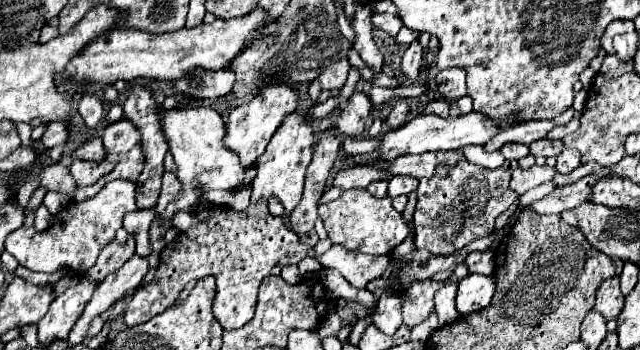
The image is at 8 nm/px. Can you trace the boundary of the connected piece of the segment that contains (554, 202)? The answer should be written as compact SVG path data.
M589 173L583 179L579 179L577 183L571 183L571 185L565 185L565 187L557 187L553 193L543 197L541 201L535 201L531 207L537 209L539 213L553 213L553 215L557 215L561 211L567 211L567 209L575 209L583 201L589 199L589 195L593 191L593 185L599 179L603 179L603 177L597 175L597 173Z

